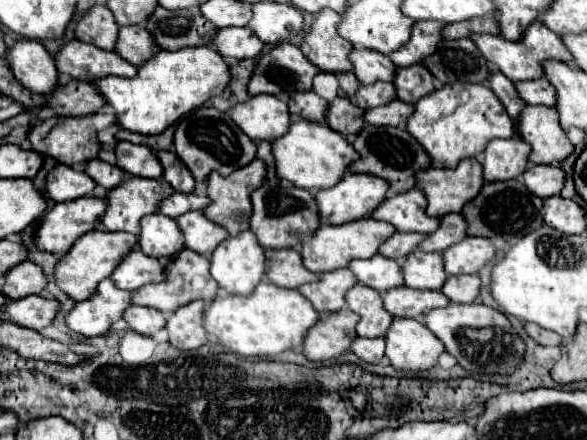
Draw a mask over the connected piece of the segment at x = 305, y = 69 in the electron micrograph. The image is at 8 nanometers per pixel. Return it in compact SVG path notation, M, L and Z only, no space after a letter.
M282 42L278 44L274 50L270 50L268 54L262 54L252 80L248 84L248 92L252 96L256 94L272 94L272 96L284 96L284 100L288 100L292 94L296 92L308 92L312 90L312 80L320 70L316 66L312 66L312 62L308 62L308 58L302 54L302 50L290 42Z

